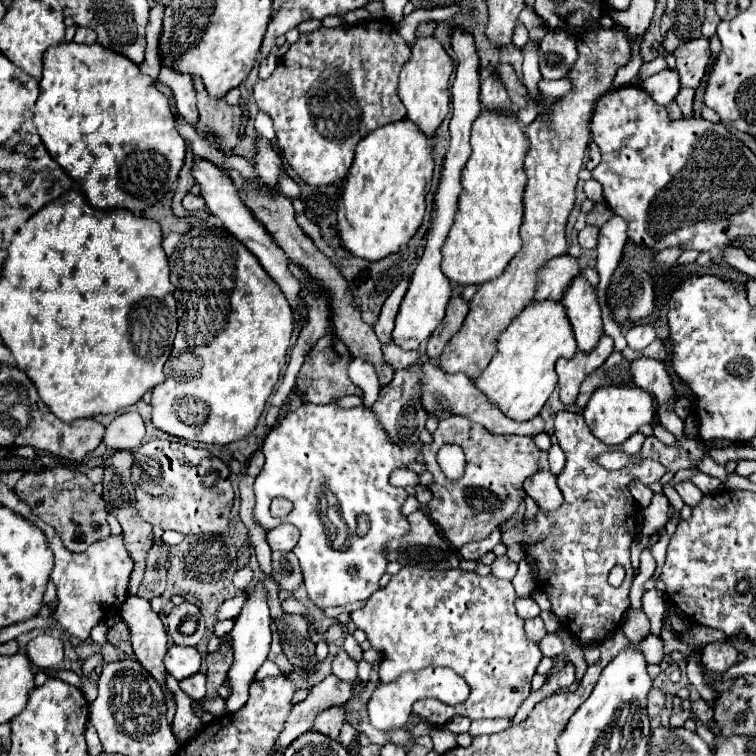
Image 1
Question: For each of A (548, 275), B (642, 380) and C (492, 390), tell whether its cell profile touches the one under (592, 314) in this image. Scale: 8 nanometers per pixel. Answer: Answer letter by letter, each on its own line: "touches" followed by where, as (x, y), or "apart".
A: touches (569, 287)
B: apart
C: touches (570, 324)

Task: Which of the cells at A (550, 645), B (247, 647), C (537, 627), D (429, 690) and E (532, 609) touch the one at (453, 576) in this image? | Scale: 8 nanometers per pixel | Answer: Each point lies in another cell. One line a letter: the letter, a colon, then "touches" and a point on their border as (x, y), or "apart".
A: touches (540, 649)
B: apart
C: touches (527, 636)
D: touches (432, 697)
E: touches (517, 612)

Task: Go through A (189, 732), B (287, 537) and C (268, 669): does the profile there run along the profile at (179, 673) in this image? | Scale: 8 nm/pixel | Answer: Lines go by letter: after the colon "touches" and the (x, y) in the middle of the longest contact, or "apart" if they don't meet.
A: touches (173, 676)
B: apart
C: apart

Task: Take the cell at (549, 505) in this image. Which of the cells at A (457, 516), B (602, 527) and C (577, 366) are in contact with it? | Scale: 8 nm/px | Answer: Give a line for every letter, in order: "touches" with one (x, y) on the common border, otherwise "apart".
A: touches (527, 480)
B: touches (562, 496)
C: apart

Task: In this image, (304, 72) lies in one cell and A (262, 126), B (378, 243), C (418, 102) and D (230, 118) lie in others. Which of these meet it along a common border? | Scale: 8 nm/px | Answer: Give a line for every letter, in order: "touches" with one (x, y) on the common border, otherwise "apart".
A: touches (273, 124)
B: touches (364, 137)
C: touches (398, 83)
D: apart

